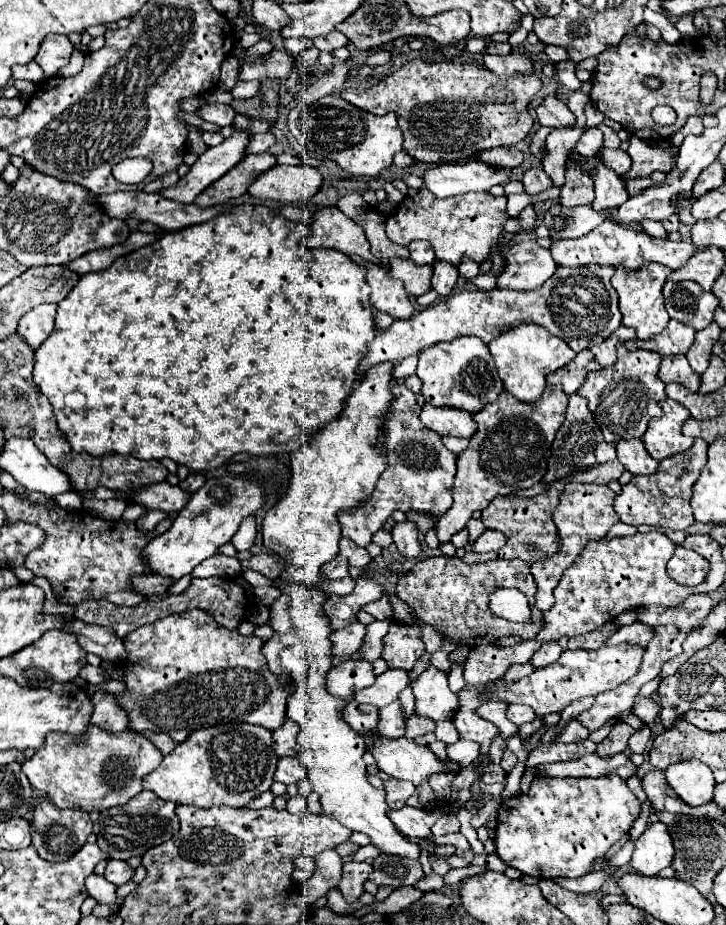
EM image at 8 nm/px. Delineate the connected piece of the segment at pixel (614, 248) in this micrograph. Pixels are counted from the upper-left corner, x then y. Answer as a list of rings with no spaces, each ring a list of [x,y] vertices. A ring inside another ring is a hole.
[[[599,224],[591,234],[577,238],[577,240],[553,240],[551,254],[557,266],[587,266],[587,264],[601,264],[601,266],[623,266],[627,272],[635,272],[641,266],[649,262],[659,262],[671,270],[677,270],[687,262],[687,258],[697,248],[691,242],[671,242],[671,240],[659,240],[643,230],[625,228],[619,224]]]

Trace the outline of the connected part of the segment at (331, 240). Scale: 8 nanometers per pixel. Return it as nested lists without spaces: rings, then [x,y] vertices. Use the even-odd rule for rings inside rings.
[[[337,206],[317,208],[313,212],[311,232],[305,238],[305,246],[335,248],[343,254],[357,254],[363,260],[375,262],[375,258],[371,258],[369,242],[363,228],[357,226],[351,218],[347,218]]]

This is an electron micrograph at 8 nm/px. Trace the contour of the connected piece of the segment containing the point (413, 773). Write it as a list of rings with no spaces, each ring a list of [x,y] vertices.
[[[371,732],[363,734],[371,754],[377,760],[379,770],[383,770],[385,774],[397,778],[397,780],[409,780],[415,786],[421,786],[423,782],[427,782],[433,774],[441,774],[441,772],[459,772],[461,766],[455,760],[441,760],[439,756],[435,756],[427,746],[419,746],[417,742],[409,740],[409,738],[397,738],[397,740],[385,740],[385,738],[375,738],[371,736]]]

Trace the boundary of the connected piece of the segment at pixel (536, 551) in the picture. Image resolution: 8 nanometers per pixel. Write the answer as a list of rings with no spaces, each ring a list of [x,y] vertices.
[[[545,492],[531,496],[531,498],[521,498],[521,496],[493,498],[493,502],[481,514],[481,522],[487,528],[501,530],[507,536],[507,544],[497,552],[487,552],[487,554],[467,552],[463,556],[463,562],[475,564],[475,562],[485,562],[485,560],[495,560],[495,558],[509,558],[509,560],[519,558],[531,566],[547,556],[557,554],[559,552],[559,536],[557,536],[557,528],[553,524],[553,518],[551,518],[553,512],[547,512],[547,510],[549,508],[545,502]]]

